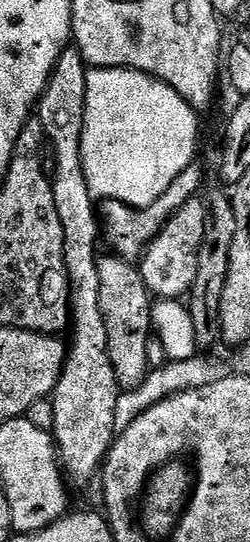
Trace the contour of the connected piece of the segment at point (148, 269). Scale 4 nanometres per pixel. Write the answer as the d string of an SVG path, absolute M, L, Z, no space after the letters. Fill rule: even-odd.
M193 200L182 206L176 215L160 229L147 245L140 262L139 272L124 258L99 259L97 264L103 317L106 318L108 357L114 366L116 383L121 389L131 390L144 381L150 371L148 364L148 336L153 331L150 315L150 299L144 285L158 298L184 298L189 295L195 282L202 243L197 239L199 231L199 201ZM148 332L148 336L147 336Z

